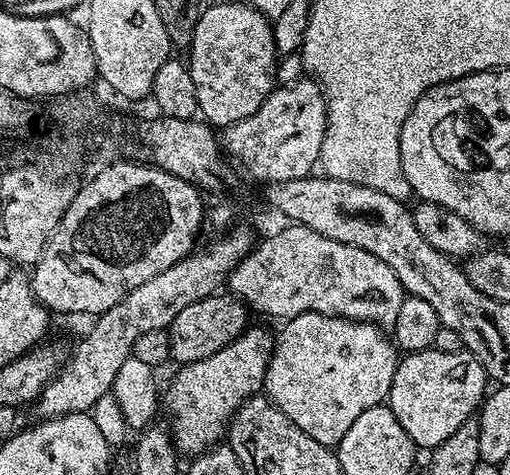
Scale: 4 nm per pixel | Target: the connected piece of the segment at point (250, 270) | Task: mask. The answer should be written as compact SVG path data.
M290 223L289 228L269 236L258 243L235 266L227 281L227 288L232 295L245 303L246 308L254 313L262 312L265 316L278 316L278 321L290 320L293 316L318 312L324 316L338 316L344 320L358 320L374 324L382 330L392 330L395 317L399 315L399 306L406 298L399 278L395 278L395 270L387 266L375 254L367 254L367 250L359 250L359 246L347 242L335 242L335 238L327 238L301 224Z

